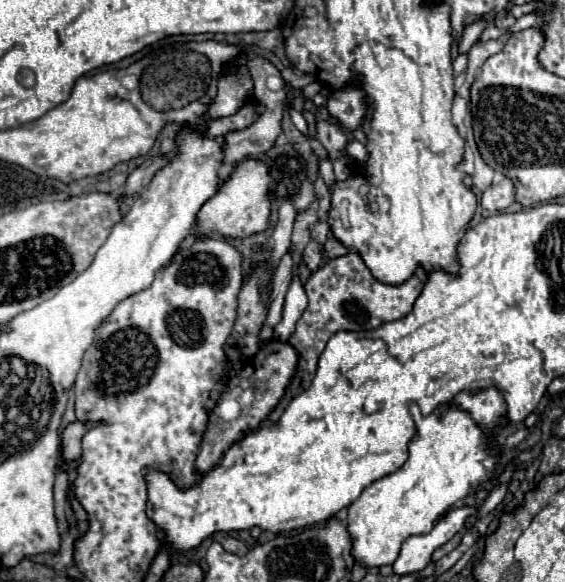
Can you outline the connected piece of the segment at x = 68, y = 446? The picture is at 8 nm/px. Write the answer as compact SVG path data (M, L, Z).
M73 422L65 428L61 444L63 444L63 458L65 458L65 468L77 466L79 464L79 454L81 454L81 436L95 424L81 424Z

